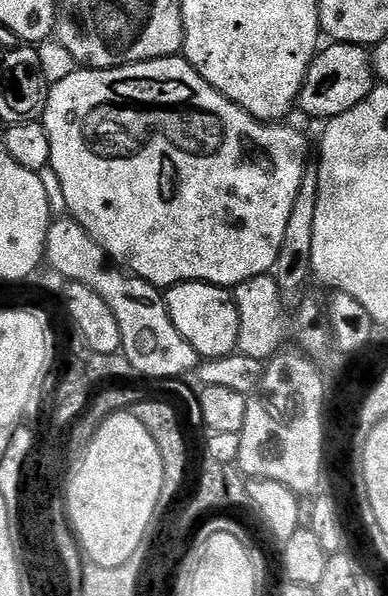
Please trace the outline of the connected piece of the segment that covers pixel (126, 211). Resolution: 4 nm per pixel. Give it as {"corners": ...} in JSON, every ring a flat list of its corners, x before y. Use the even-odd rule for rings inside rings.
{"corners":[[182,56,134,62,131,66,118,66,114,70,75,69,72,76,64,76,64,80,49,87,46,110,40,121,48,132,49,169,54,170,58,177,62,198,70,209,67,210,69,217,79,222,111,263,117,264,123,271,159,288,179,286,182,282,207,282,213,286,233,288,273,271,276,256,280,256,280,244,284,244,284,228,288,228,304,172,312,158,312,146,310,150,305,136,296,127,257,122,232,100,216,92,216,88,199,76]]}

